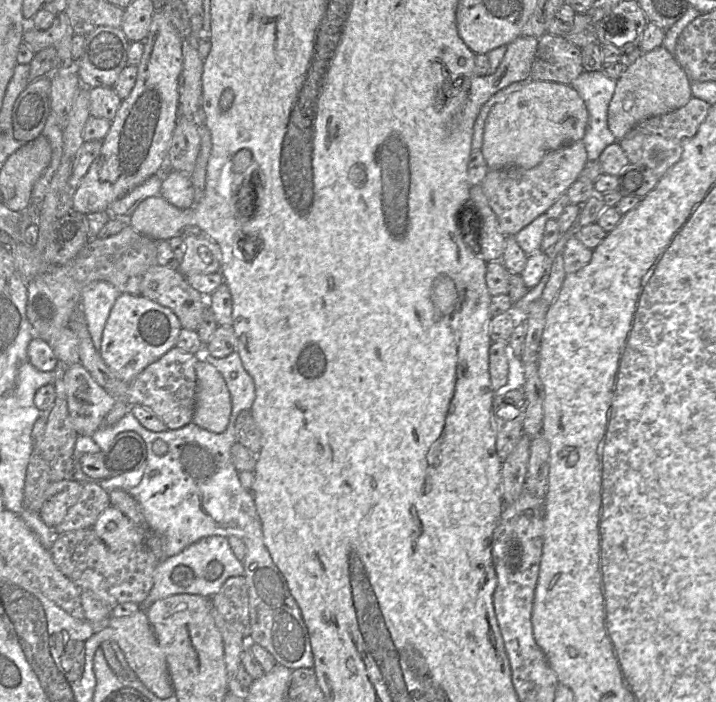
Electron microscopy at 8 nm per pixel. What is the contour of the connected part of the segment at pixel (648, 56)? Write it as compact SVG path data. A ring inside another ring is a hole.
M660 46L643 53L617 80L608 106L608 128L616 141L620 141L638 123L677 110L685 106L692 97L691 80L686 72L674 55Z

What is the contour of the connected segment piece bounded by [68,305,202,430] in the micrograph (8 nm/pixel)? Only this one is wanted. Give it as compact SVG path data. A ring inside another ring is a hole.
M80 305L74 310L68 326L78 338L80 363L97 384L113 398L130 406L142 406L151 410L163 421L167 430L179 429L192 422L196 401L195 365L202 357L202 354L192 354L184 352L176 346L172 347L158 360L143 369L131 381L125 382L109 370L99 352L95 349Z

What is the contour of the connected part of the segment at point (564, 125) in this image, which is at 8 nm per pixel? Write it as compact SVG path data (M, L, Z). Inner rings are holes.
M532 79L524 81L526 83L520 90L511 93L504 101L491 108L485 121L481 152L489 170L508 167L532 169L548 152L582 140L584 137L588 112L583 100L570 85Z

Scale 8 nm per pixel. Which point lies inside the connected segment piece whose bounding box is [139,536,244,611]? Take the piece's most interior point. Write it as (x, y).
(184, 573)

